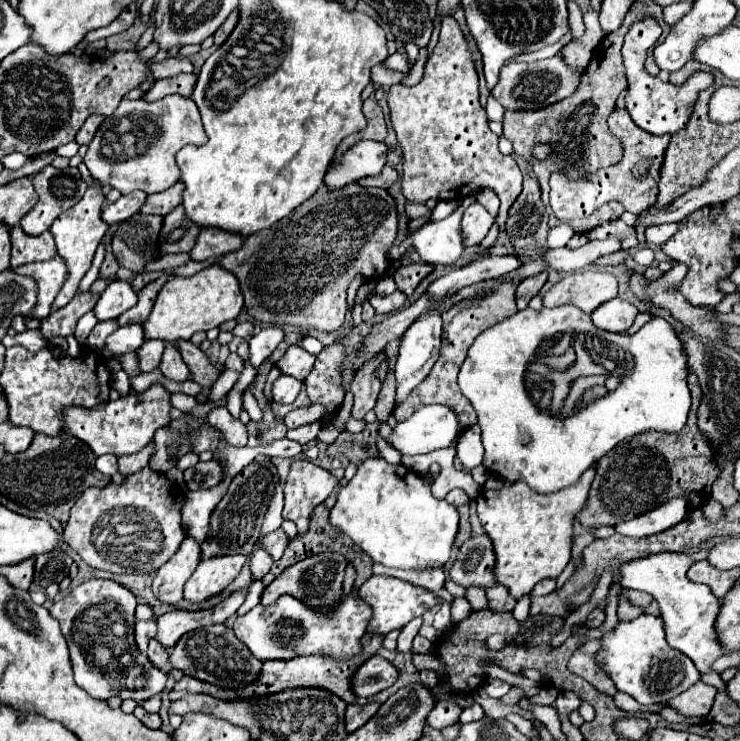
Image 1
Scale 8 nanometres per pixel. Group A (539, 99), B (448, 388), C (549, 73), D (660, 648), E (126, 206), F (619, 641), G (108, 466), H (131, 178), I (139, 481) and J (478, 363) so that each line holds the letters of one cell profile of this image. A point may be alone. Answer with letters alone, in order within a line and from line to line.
A C
B
D F
E
G
H
I
J

